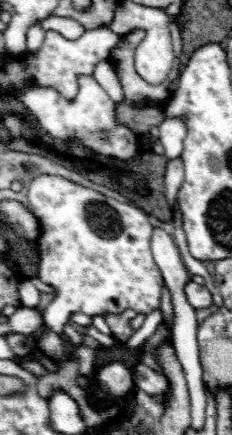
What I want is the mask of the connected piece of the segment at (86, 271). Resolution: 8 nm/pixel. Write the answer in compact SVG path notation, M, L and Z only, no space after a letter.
M36 175L28 187L28 205L40 223L38 279L56 289L54 301L42 311L46 329L62 333L70 315L76 311L86 313L90 317L122 313L124 309L134 309L136 313L148 315L160 307L160 291L164 279L158 265L152 259L152 225L142 209L138 209L132 203L106 197L96 189L84 187L60 175Z

